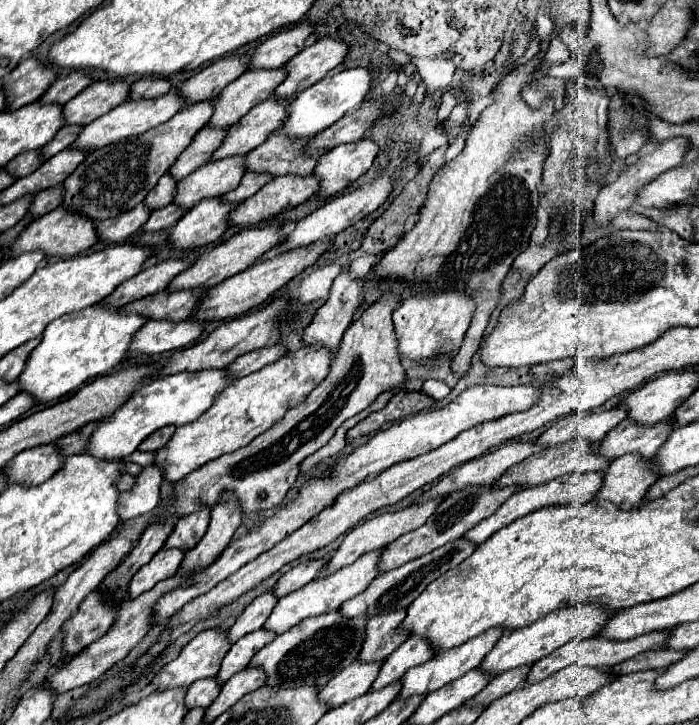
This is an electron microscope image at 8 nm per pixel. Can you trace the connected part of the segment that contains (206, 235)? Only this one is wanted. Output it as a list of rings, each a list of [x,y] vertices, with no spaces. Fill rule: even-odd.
[[[219,198],[199,202],[169,230],[171,250],[187,250],[217,242],[227,230],[227,214],[235,206],[237,204],[223,204]]]

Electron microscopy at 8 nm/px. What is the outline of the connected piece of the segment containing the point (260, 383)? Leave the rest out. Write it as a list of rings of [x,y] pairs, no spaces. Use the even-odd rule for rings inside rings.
[[[319,348],[309,350],[301,356],[283,356],[281,360],[253,372],[245,378],[237,378],[237,384],[225,392],[225,396],[217,396],[217,404],[209,408],[201,418],[191,424],[179,426],[169,440],[169,444],[157,450],[155,462],[163,468],[167,480],[177,482],[185,478],[189,472],[197,470],[201,464],[215,460],[221,454],[233,452],[249,444],[255,436],[269,430],[275,422],[279,422],[287,410],[303,404],[307,396],[327,378],[331,364],[337,356],[337,350]]]

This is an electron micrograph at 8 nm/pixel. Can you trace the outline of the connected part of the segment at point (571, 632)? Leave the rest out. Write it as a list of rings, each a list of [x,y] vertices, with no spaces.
[[[577,606],[577,608],[561,608],[559,612],[551,612],[545,618],[537,620],[531,626],[519,628],[517,632],[505,632],[499,642],[493,646],[493,650],[483,658],[483,662],[477,666],[477,670],[489,674],[489,676],[499,676],[501,672],[519,668],[519,666],[531,666],[537,660],[549,656],[553,650],[563,646],[565,642],[573,638],[591,638],[597,634],[597,630],[605,624],[609,614],[605,608],[599,606]]]

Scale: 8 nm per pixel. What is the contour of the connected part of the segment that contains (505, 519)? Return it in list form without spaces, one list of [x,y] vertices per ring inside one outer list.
[[[585,472],[585,474],[569,474],[569,476],[561,476],[549,484],[543,484],[543,486],[537,486],[537,488],[525,488],[525,490],[519,490],[515,492],[511,498],[507,498],[495,514],[491,514],[489,518],[485,518],[483,522],[479,522],[475,528],[471,528],[467,534],[463,534],[463,540],[469,540],[471,544],[479,546],[483,544],[489,536],[493,536],[497,530],[505,528],[507,524],[515,522],[517,518],[529,514],[529,512],[535,512],[539,508],[547,508],[547,506],[563,506],[563,504],[571,504],[571,502],[589,502],[593,500],[595,492],[599,490],[603,482],[603,474],[601,472]]]

